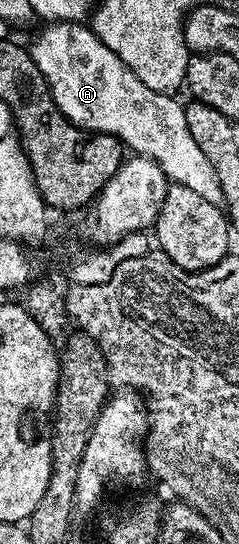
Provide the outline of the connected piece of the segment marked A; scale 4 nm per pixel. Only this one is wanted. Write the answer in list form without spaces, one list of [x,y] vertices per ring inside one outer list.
[[[55,20],[41,26],[43,28],[39,30],[38,37],[28,44],[28,51],[32,62],[36,62],[40,74],[46,79],[48,90],[64,118],[71,120],[77,128],[87,134],[115,136],[131,153],[154,160],[160,166],[160,170],[164,170],[167,181],[188,186],[188,190],[200,194],[200,198],[206,198],[213,204],[223,203],[220,178],[212,162],[204,158],[204,150],[196,146],[192,133],[188,130],[188,118],[183,101],[174,100],[178,98],[169,92],[157,92],[152,90],[152,86],[144,86],[144,82],[140,82],[136,74],[132,74],[130,67],[120,62],[120,58],[116,58],[116,54],[112,54],[112,50],[108,50],[104,42],[100,42],[89,23]]]

